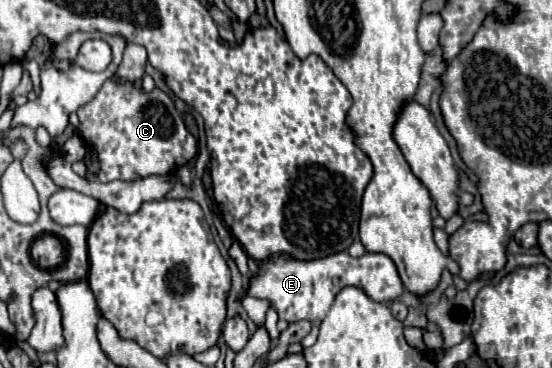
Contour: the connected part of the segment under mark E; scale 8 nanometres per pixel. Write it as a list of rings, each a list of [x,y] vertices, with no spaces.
[[[336,252],[332,256],[310,262],[300,262],[284,256],[262,264],[258,274],[250,278],[250,294],[256,298],[268,298],[270,304],[276,308],[278,316],[288,322],[296,320],[320,322],[332,306],[332,290],[336,296],[344,286],[364,288],[364,292],[376,302],[392,302],[400,298],[404,292],[404,284],[398,276],[392,258],[376,252],[366,252],[360,258],[352,258],[348,252]]]

